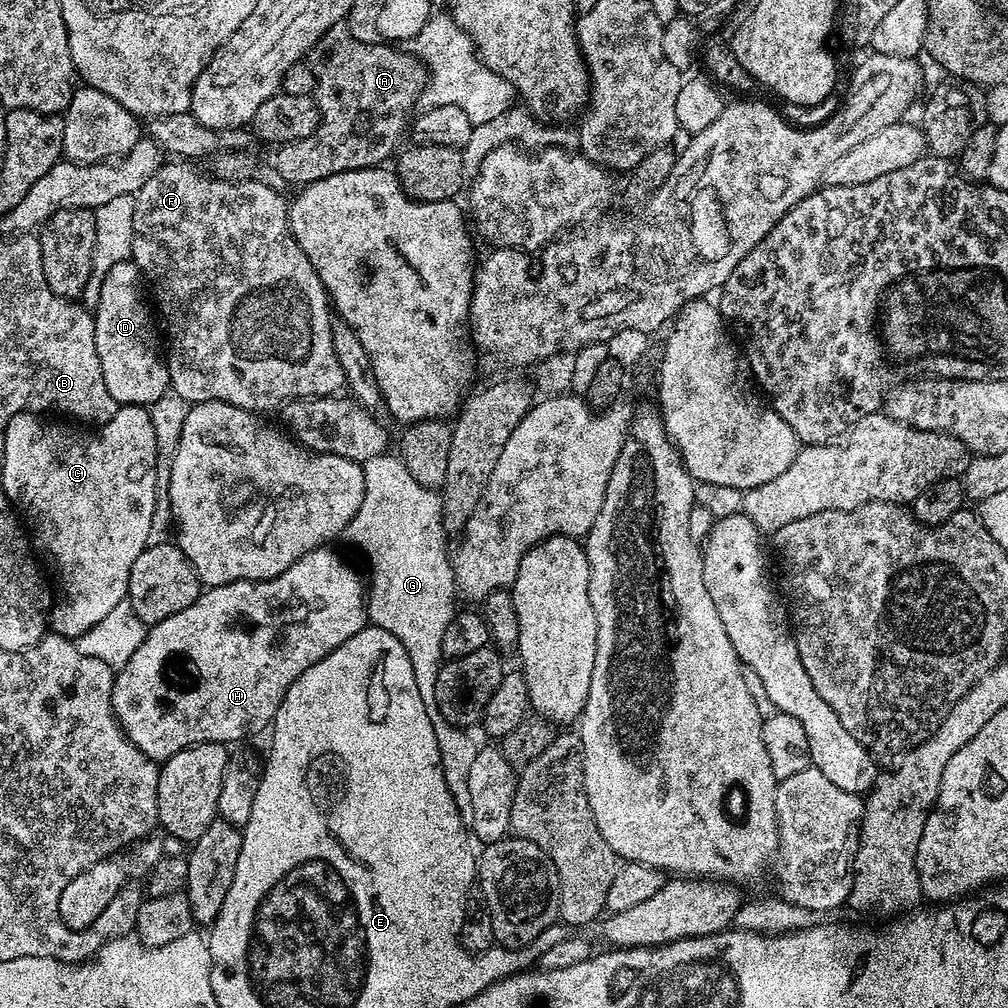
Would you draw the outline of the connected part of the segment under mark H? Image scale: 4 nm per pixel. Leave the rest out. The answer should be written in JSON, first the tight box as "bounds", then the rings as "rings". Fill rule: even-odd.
{"bounds":[112,546,369,762],"rings":[[[325,546],[315,548],[310,554],[298,558],[290,570],[278,574],[269,580],[235,580],[229,584],[223,584],[217,588],[208,588],[201,591],[200,597],[186,610],[178,610],[178,614],[170,614],[162,622],[151,625],[144,633],[144,641],[134,650],[134,654],[119,669],[114,680],[112,690],[112,706],[122,725],[127,737],[151,757],[152,760],[163,762],[169,760],[174,754],[178,754],[184,748],[195,744],[228,744],[232,740],[244,740],[255,732],[260,732],[269,727],[276,718],[276,712],[284,700],[284,695],[290,690],[292,683],[298,679],[303,672],[310,670],[314,662],[326,658],[342,642],[354,638],[369,623],[368,609],[366,607],[366,584],[360,581],[360,576],[335,552],[335,547]]]}

